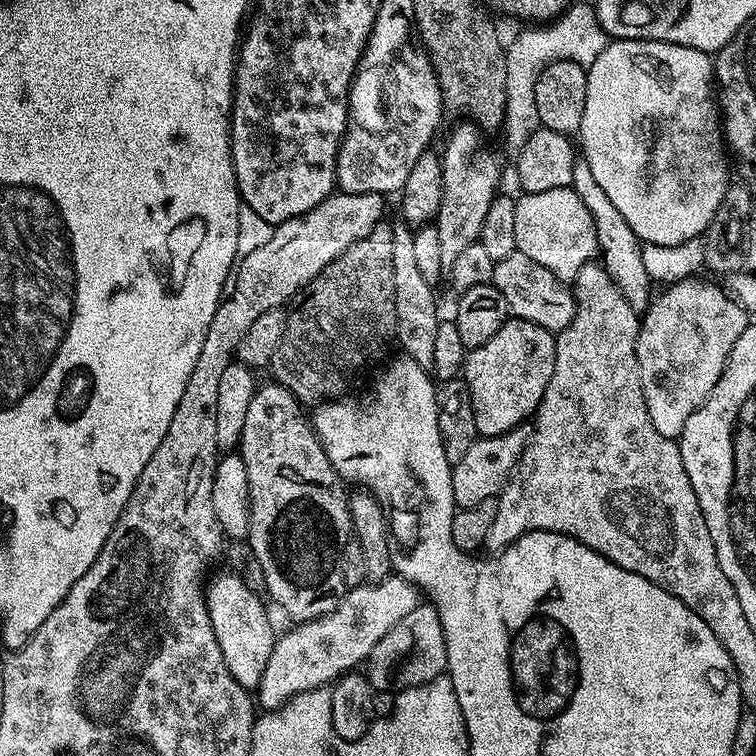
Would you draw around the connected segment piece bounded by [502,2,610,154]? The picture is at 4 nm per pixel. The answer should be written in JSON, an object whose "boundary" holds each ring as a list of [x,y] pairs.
{"boundary":[[[569,3],[554,20],[524,26],[504,49],[506,58],[506,114],[502,137],[508,143],[509,153],[515,154],[526,146],[526,138],[540,129],[540,119],[534,106],[534,86],[538,86],[538,74],[559,60],[590,62],[606,50],[610,37],[598,22],[598,14],[591,3]]]}

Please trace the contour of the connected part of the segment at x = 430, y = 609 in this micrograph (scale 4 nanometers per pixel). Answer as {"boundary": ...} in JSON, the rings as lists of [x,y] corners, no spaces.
{"boundary":[[[421,602],[402,618],[402,622],[390,626],[390,630],[378,638],[378,646],[370,650],[366,661],[366,675],[377,693],[392,694],[401,688],[412,688],[443,676],[447,667],[442,618],[438,618],[438,610],[431,602]]]}

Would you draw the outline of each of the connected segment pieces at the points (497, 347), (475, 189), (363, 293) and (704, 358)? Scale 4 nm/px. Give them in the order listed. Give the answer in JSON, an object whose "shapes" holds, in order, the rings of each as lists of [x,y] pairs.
{"shapes":[[[[509,318],[490,338],[490,342],[482,342],[482,346],[471,349],[467,353],[462,379],[468,386],[468,393],[474,406],[474,422],[480,436],[497,436],[509,432],[512,428],[521,427],[524,419],[531,417],[542,402],[542,394],[546,394],[546,386],[550,386],[550,374],[554,374],[554,358],[556,357],[556,336],[538,326],[534,322]]],[[[471,122],[460,125],[448,136],[442,147],[442,206],[438,210],[434,227],[442,245],[442,264],[446,270],[466,246],[477,243],[486,212],[498,195],[500,184],[500,156],[487,144],[485,133]]],[[[384,222],[376,224],[374,230],[370,230],[370,234],[366,234],[366,238],[354,242],[354,246],[350,246],[345,252],[338,254],[338,258],[334,258],[334,262],[330,262],[326,266],[326,270],[322,270],[322,274],[314,277],[312,283],[308,285],[303,293],[303,296],[304,301],[296,309],[291,309],[288,312],[288,324],[284,327],[282,342],[278,346],[278,350],[274,350],[270,373],[272,372],[271,379],[286,390],[290,390],[292,395],[300,401],[301,405],[315,406],[325,403],[329,398],[343,397],[347,393],[344,391],[348,388],[348,379],[359,368],[366,367],[388,343],[393,343],[396,334],[396,303],[394,302],[394,238],[392,237],[391,227]]],[[[700,279],[679,280],[677,284],[671,284],[661,291],[664,293],[661,296],[659,293],[649,304],[648,311],[643,313],[636,339],[638,370],[646,410],[650,410],[650,422],[654,422],[654,430],[671,440],[676,440],[682,434],[686,418],[701,408],[706,398],[710,398],[714,386],[718,386],[718,378],[722,378],[724,368],[728,365],[734,342],[742,338],[750,323],[749,313],[721,285],[719,288],[708,280]]]]}

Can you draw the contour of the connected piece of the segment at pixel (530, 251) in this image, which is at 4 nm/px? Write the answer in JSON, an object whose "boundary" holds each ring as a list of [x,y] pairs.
{"boundary":[[[571,187],[529,192],[521,197],[516,200],[515,209],[516,251],[534,258],[538,266],[546,266],[560,280],[575,281],[578,270],[593,263],[600,250],[590,210],[586,210],[582,198]]]}

